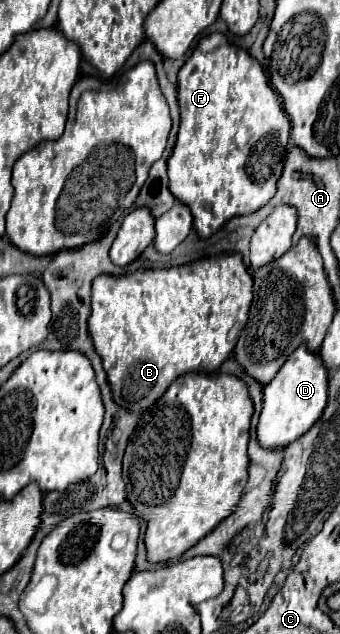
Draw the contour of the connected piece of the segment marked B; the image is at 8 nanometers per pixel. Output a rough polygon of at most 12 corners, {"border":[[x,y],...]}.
{"border":[[240,254],[98,276],[118,406],[216,372],[248,322]]}

